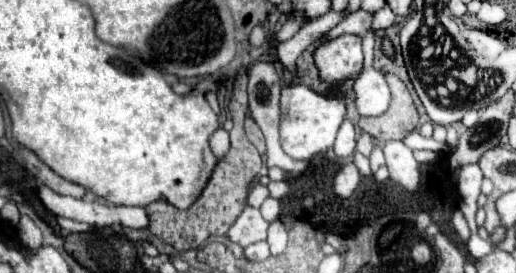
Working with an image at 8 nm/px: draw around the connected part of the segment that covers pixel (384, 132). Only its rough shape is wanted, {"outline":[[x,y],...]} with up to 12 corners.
{"outline":[[384,74],[390,108],[358,126],[378,142],[404,140],[418,112],[404,82]]}

